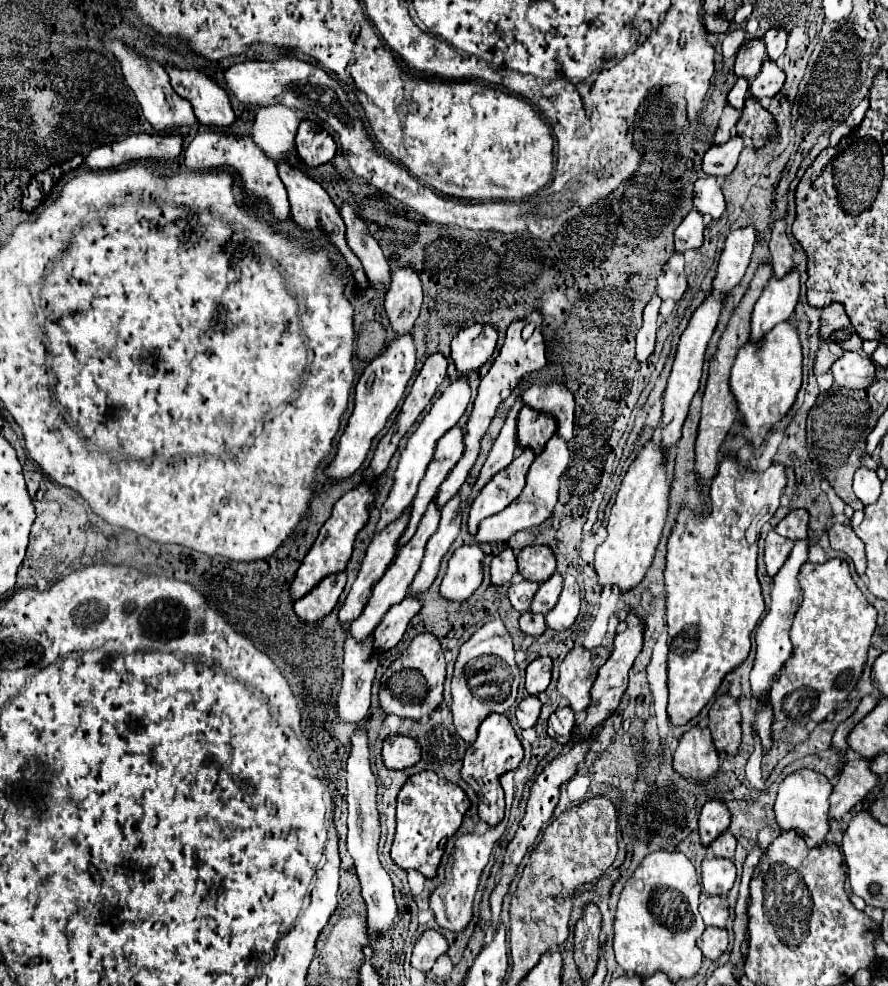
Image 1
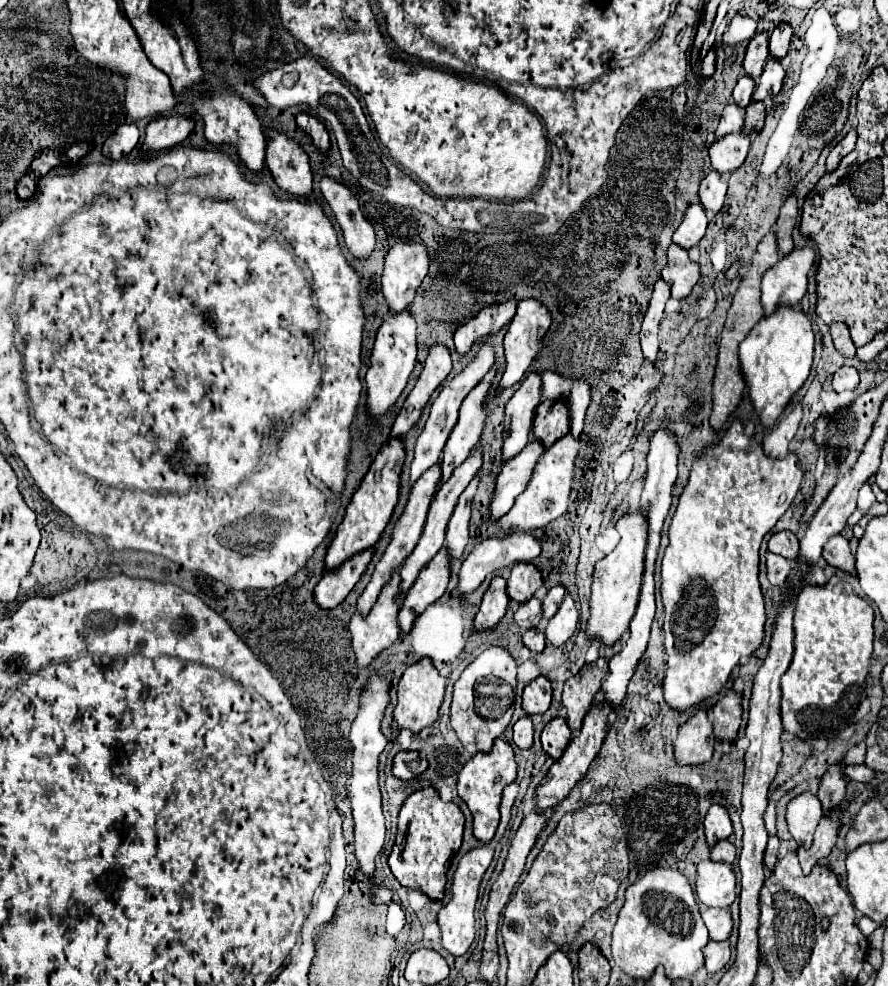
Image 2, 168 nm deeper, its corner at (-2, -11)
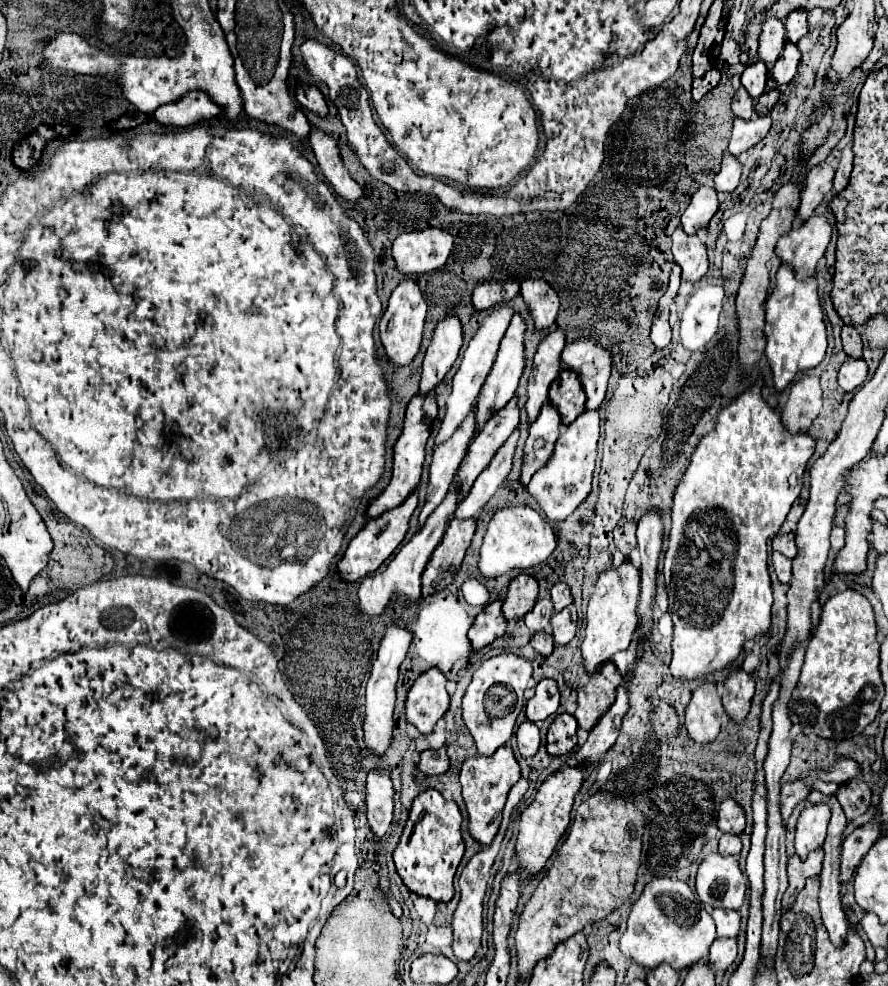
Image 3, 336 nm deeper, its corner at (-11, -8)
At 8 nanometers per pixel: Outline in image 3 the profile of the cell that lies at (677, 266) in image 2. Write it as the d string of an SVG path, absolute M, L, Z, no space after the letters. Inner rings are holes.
M683 229L673 233L673 257L683 269L683 279L697 283L707 275L707 251L695 235L685 235Z

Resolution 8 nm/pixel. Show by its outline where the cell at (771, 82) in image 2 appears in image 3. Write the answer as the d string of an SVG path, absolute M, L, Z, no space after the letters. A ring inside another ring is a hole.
M787 41L781 57L777 59L777 63L773 65L773 69L771 69L771 73L769 73L771 79L773 79L777 85L787 85L787 83L795 77L795 73L797 73L799 57L801 57L801 55L799 55L799 51L797 51L797 45L793 45L793 43Z

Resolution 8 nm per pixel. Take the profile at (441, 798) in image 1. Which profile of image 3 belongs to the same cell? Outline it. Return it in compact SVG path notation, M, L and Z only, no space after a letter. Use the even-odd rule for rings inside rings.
M427 789L415 797L403 835L393 851L397 873L413 893L429 897L433 901L451 901L455 871L465 853L461 823L463 815L457 803L445 801L437 789Z

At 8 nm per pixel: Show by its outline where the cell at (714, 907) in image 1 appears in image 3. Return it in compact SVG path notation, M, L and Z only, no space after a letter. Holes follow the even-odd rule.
M715 909L713 913L717 925L717 937L737 937L741 915L731 909Z

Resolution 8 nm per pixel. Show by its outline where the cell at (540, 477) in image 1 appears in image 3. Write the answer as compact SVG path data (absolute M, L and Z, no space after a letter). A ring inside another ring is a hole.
M597 411L581 413L575 423L561 429L551 461L547 461L547 465L541 467L527 485L531 497L539 503L549 521L567 519L589 495L597 457L597 439L599 439L599 413Z

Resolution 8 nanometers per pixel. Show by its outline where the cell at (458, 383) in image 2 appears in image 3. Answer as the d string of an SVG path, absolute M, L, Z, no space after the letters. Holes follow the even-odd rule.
M495 307L495 309L485 317L485 321L483 321L483 325L479 327L479 331L475 333L475 337L471 339L471 343L469 343L469 347L467 347L467 351L465 351L465 355L463 355L461 367L459 367L459 371L457 371L455 377L453 377L453 391L451 391L451 395L447 397L447 403L445 403L445 405L447 405L447 411L445 411L445 419L443 419L443 423L441 423L441 429L439 429L439 433L437 433L437 437L435 437L435 445L445 443L445 441L459 429L459 425L463 423L463 419L471 413L471 409L473 409L473 405L475 405L475 397L479 395L479 389L481 389L485 377L489 375L489 371L491 371L491 367L493 367L493 361L495 361L499 343L501 343L501 339L503 339L503 335L505 335L505 329L507 329L511 317L513 317L513 311L511 311L509 307Z

